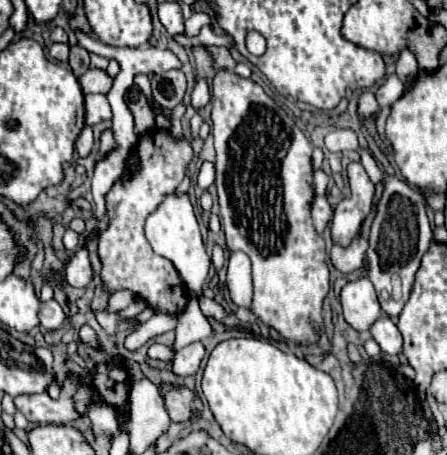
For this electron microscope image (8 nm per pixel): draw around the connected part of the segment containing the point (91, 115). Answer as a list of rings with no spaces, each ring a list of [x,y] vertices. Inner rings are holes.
[[[85,95],[85,124],[93,126],[99,121],[111,119],[111,107],[105,95]]]

